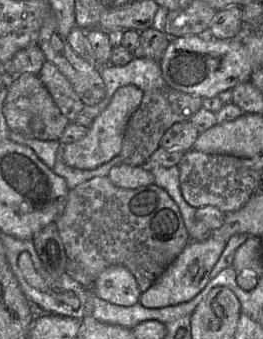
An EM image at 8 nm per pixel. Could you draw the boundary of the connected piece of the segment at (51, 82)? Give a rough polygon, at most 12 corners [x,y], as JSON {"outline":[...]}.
{"outline":[[48,60],[38,78],[61,113],[73,122],[84,104]]}

